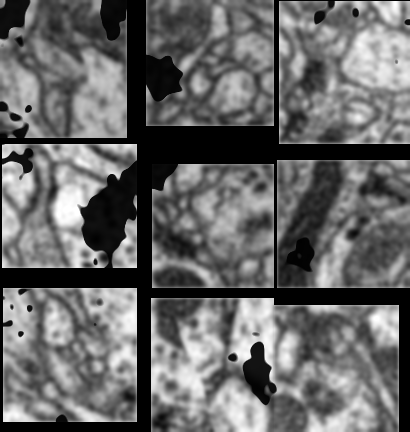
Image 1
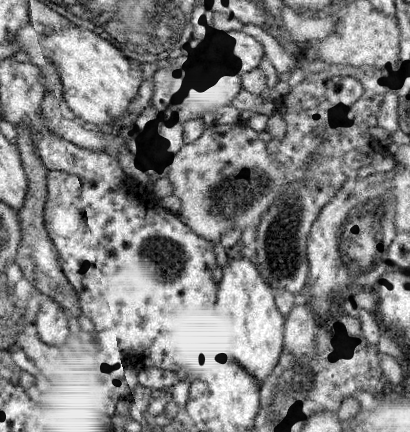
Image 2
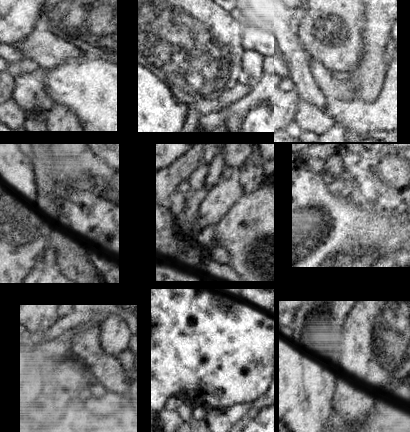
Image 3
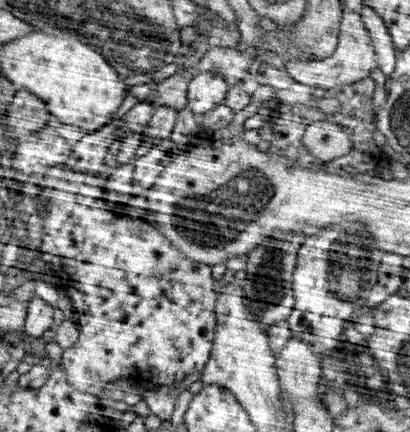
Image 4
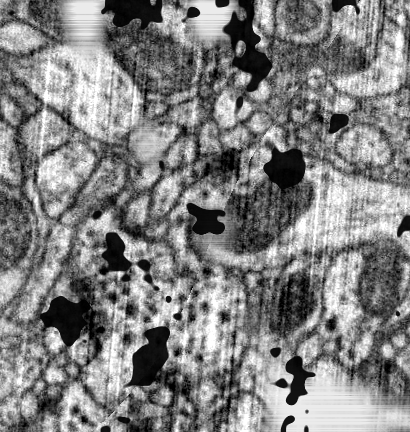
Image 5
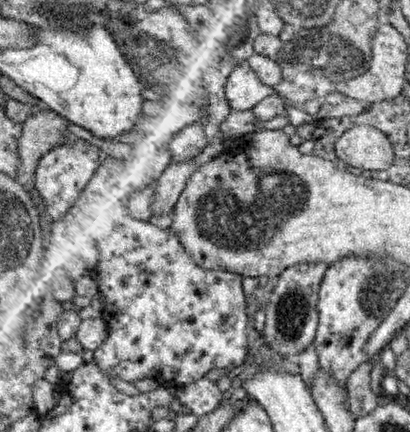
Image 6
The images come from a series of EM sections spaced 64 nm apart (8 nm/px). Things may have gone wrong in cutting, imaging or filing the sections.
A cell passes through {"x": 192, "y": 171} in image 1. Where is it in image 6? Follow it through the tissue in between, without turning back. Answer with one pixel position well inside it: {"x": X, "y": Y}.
{"x": 170, "y": 187}

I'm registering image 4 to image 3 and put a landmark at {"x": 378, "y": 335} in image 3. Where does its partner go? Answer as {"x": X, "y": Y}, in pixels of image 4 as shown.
{"x": 333, "y": 263}

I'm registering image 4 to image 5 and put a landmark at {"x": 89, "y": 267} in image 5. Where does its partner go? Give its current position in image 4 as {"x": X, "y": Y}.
{"x": 68, "y": 250}

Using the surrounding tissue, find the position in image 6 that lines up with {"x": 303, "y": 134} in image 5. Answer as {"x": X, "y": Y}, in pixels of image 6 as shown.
{"x": 302, "y": 136}

